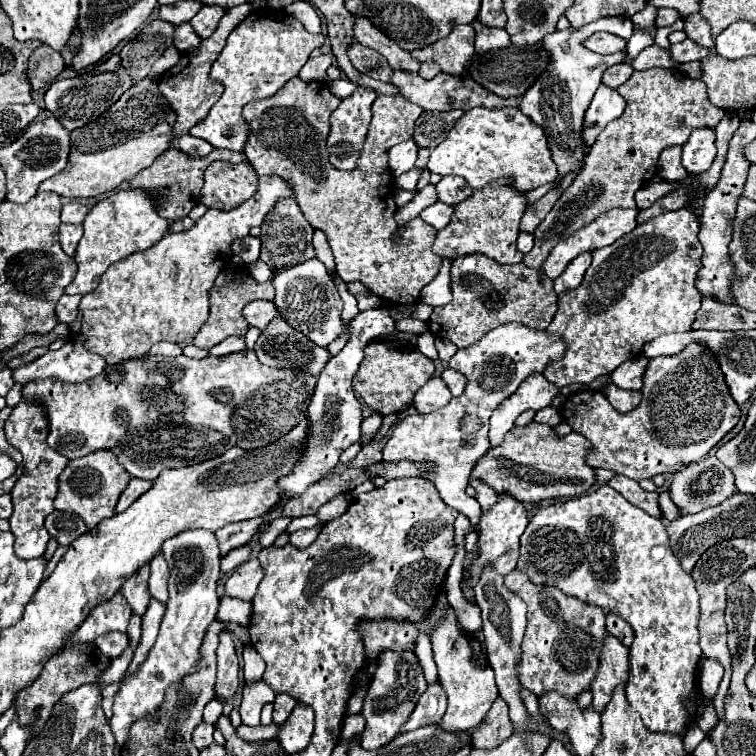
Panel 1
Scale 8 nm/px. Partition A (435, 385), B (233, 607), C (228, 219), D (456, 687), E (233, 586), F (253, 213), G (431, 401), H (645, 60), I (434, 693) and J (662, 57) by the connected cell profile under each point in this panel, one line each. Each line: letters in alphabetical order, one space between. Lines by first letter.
A G
B
C F
D
E
H J
I

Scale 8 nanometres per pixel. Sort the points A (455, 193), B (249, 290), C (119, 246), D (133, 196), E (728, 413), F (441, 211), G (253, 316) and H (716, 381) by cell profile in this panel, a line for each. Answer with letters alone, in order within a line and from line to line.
A
B
C D
E H
F
G

